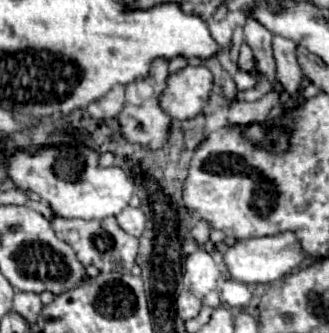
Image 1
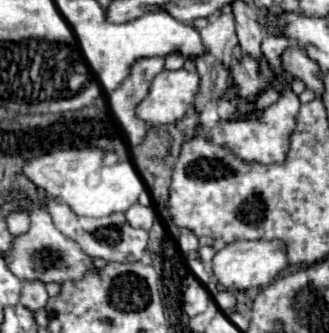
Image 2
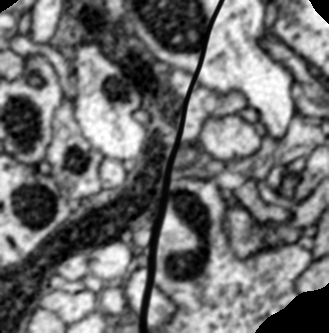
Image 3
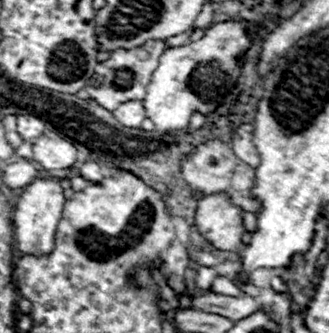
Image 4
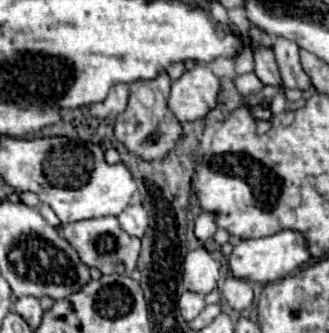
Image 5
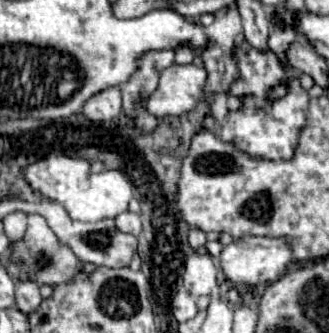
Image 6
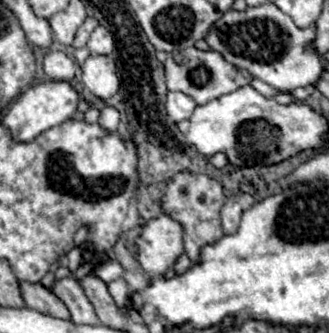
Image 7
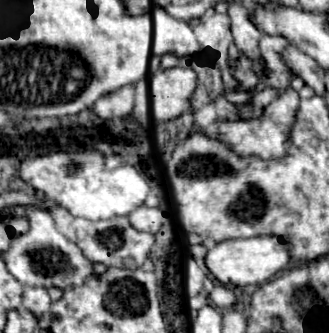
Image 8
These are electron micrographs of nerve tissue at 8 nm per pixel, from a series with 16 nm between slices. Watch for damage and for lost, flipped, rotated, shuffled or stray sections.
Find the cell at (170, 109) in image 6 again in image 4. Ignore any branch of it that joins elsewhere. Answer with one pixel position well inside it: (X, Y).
(217, 221)

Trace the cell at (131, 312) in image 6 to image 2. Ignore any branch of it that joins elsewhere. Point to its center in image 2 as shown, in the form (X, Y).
(113, 323)

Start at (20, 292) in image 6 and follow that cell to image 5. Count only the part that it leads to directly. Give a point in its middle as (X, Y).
(29, 308)

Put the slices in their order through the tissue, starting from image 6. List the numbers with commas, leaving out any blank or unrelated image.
6, 2, 8, 3, 1, 4, 7, 5

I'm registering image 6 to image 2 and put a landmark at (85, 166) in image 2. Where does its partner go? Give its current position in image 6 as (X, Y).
(76, 171)

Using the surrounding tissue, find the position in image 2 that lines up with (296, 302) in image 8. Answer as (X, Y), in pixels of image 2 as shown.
(297, 306)

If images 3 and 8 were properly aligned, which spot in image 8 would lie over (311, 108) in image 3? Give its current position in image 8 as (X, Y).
(196, 8)

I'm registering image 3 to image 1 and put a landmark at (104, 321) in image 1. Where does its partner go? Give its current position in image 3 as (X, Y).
(9, 208)

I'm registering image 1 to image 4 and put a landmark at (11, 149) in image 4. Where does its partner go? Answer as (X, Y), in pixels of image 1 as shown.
(217, 312)

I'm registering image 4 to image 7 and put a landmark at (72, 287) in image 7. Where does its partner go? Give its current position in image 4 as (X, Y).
(189, 316)

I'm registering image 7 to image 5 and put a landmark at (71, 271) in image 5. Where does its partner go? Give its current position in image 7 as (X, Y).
(224, 40)

